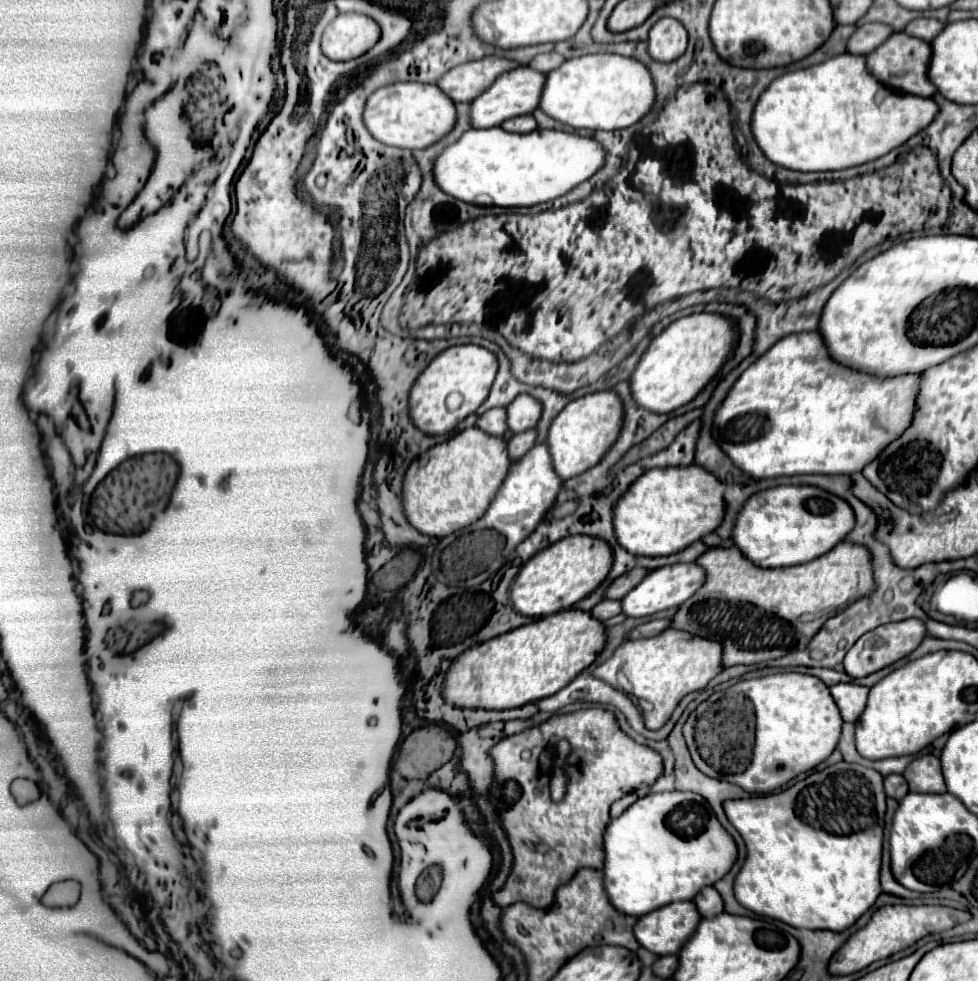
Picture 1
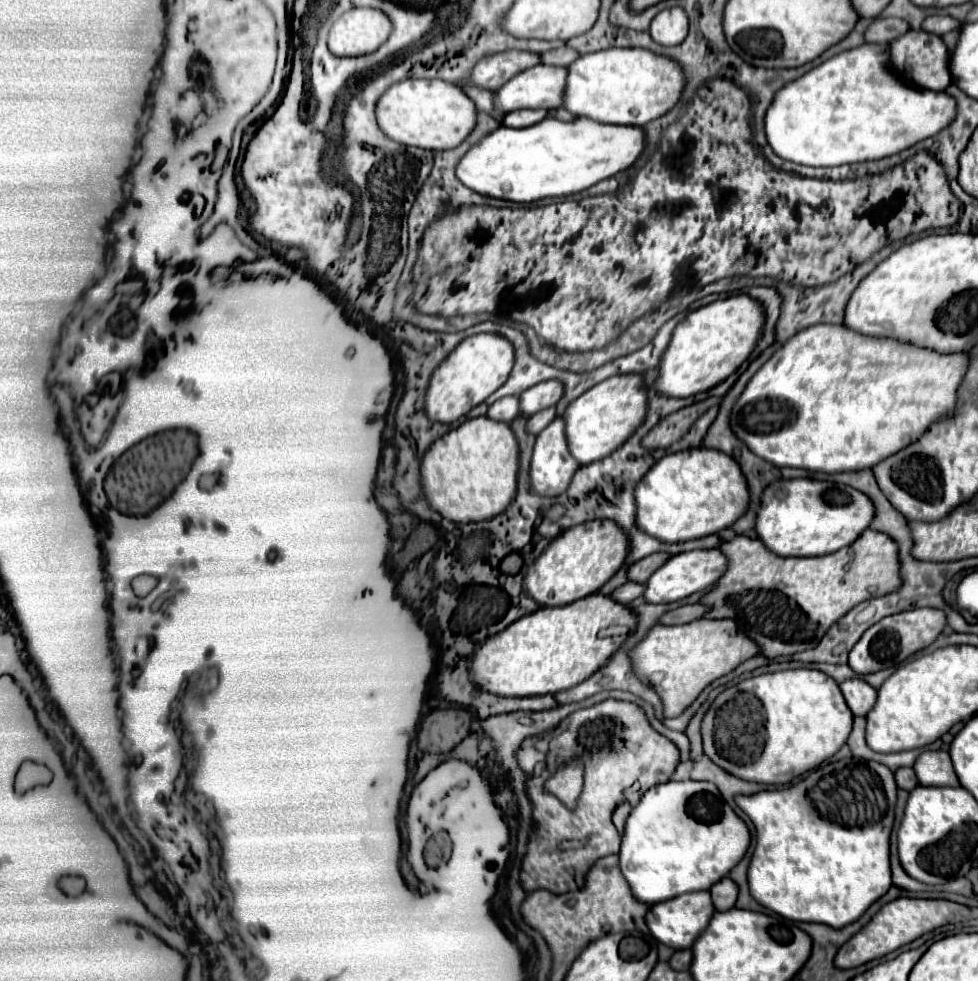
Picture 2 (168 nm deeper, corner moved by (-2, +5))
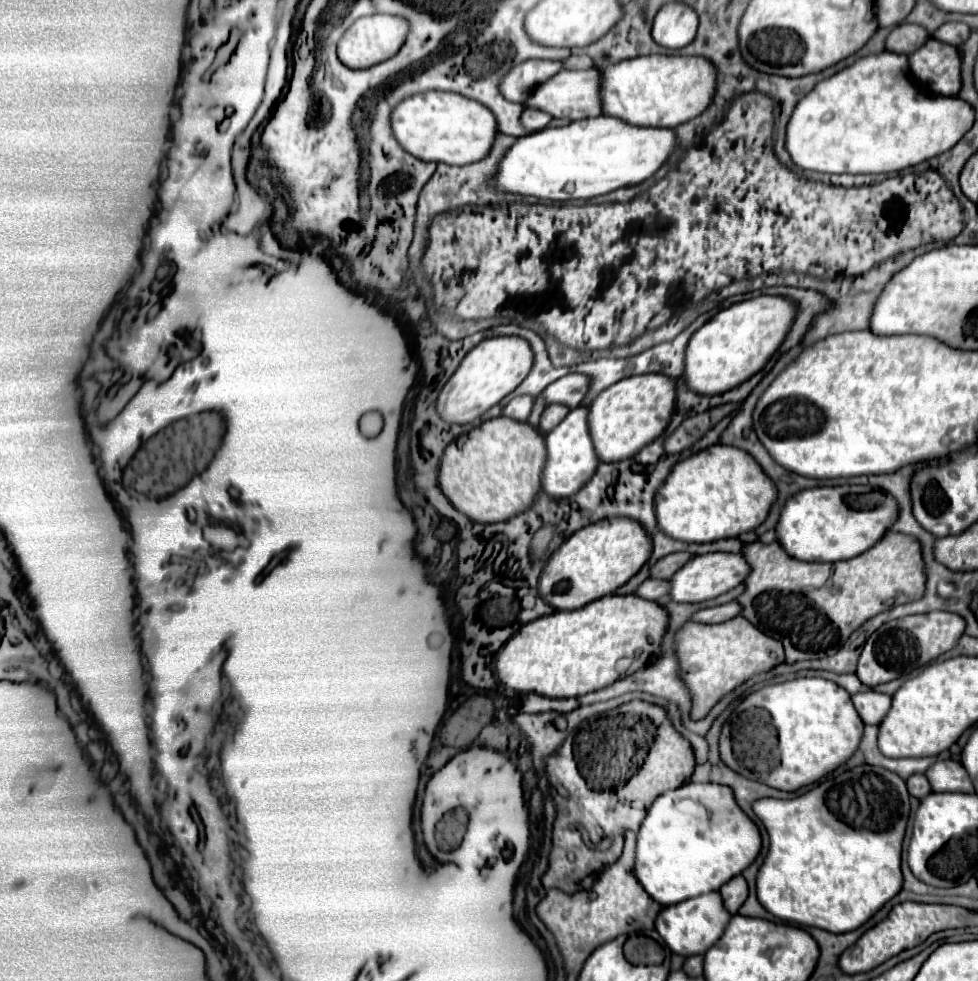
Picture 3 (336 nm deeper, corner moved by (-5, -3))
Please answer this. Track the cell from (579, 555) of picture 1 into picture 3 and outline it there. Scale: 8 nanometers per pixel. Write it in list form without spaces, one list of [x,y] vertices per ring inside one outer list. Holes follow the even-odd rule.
[[[608,518],[574,532],[544,564],[540,596],[554,610],[576,610],[626,584],[650,558],[650,538],[630,518]]]

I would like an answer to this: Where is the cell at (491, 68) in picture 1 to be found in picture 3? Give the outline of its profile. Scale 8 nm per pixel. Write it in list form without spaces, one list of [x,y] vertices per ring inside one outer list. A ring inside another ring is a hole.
[[[526,60],[518,66],[512,66],[510,74],[502,78],[500,92],[506,100],[522,104],[538,84],[562,70],[562,62],[552,60]]]

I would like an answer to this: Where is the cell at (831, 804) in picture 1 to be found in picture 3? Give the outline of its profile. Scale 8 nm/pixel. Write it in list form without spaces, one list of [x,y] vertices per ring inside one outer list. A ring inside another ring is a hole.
[[[864,764],[820,782],[802,796],[790,800],[762,798],[754,802],[752,810],[762,820],[770,838],[766,860],[756,878],[760,904],[776,918],[798,926],[814,926],[832,934],[860,928],[902,888],[900,852],[910,814],[908,798],[906,782],[898,774]]]

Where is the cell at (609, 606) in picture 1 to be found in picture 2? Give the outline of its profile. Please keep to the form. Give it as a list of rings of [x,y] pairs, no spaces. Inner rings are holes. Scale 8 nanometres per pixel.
[[[625,582],[623,586],[619,586],[619,588],[611,594],[611,598],[615,598],[615,600],[621,602],[621,604],[629,604],[629,602],[633,602],[635,598],[643,596],[643,592],[645,592],[645,584]]]

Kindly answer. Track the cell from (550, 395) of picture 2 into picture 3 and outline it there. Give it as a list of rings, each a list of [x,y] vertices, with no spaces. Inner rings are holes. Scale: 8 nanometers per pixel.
[[[568,374],[556,382],[552,382],[544,392],[544,404],[562,404],[568,408],[576,408],[588,390],[588,378],[582,374]]]

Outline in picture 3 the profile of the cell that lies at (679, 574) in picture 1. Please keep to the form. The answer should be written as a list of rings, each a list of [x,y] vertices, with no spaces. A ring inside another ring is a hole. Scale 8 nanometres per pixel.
[[[714,552],[714,554],[704,554],[704,556],[694,556],[690,562],[686,562],[672,578],[670,578],[670,590],[668,596],[674,602],[704,602],[712,600],[740,582],[748,576],[748,564],[742,554],[724,554],[724,552]]]

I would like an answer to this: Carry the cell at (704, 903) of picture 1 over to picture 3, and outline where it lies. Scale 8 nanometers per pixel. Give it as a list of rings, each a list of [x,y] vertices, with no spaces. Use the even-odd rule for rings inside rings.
[[[736,876],[732,878],[730,882],[726,882],[722,888],[720,888],[720,894],[722,894],[722,900],[726,904],[726,910],[730,914],[736,914],[738,908],[744,904],[746,896],[748,896],[748,886],[746,886],[746,880],[742,876]]]

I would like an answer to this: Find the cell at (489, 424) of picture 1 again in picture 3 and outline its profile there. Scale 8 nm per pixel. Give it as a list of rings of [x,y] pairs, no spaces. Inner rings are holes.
[[[516,396],[516,398],[512,398],[512,400],[504,406],[502,416],[512,418],[512,420],[518,420],[518,422],[526,422],[526,418],[530,416],[532,404],[534,404],[534,398],[532,398],[532,396]]]

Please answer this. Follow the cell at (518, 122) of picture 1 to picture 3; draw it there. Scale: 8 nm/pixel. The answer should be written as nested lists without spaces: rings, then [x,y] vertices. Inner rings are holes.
[[[524,110],[522,116],[520,116],[520,122],[522,126],[528,130],[528,132],[538,132],[542,128],[546,128],[550,124],[552,116],[546,114],[546,112],[540,112],[540,110]]]

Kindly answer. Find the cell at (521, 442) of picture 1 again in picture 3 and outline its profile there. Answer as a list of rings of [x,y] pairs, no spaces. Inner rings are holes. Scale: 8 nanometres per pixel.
[[[550,404],[550,406],[546,406],[546,410],[542,412],[542,416],[540,416],[540,432],[542,434],[548,434],[554,426],[558,426],[562,420],[564,420],[564,416],[568,414],[570,410],[566,408],[566,406],[560,406],[560,404]]]

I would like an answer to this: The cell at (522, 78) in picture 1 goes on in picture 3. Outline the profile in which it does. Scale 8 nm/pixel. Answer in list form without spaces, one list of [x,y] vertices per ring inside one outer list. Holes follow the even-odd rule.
[[[596,68],[590,70],[560,70],[560,74],[552,76],[550,80],[536,86],[530,98],[524,102],[524,108],[536,108],[548,112],[552,118],[568,118],[568,120],[582,120],[598,116],[600,110],[600,72]]]

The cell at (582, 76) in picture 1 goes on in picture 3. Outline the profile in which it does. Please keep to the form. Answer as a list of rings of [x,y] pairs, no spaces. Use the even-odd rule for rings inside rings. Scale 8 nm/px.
[[[638,56],[600,70],[602,114],[632,126],[674,128],[706,110],[714,96],[714,66],[700,56]]]

